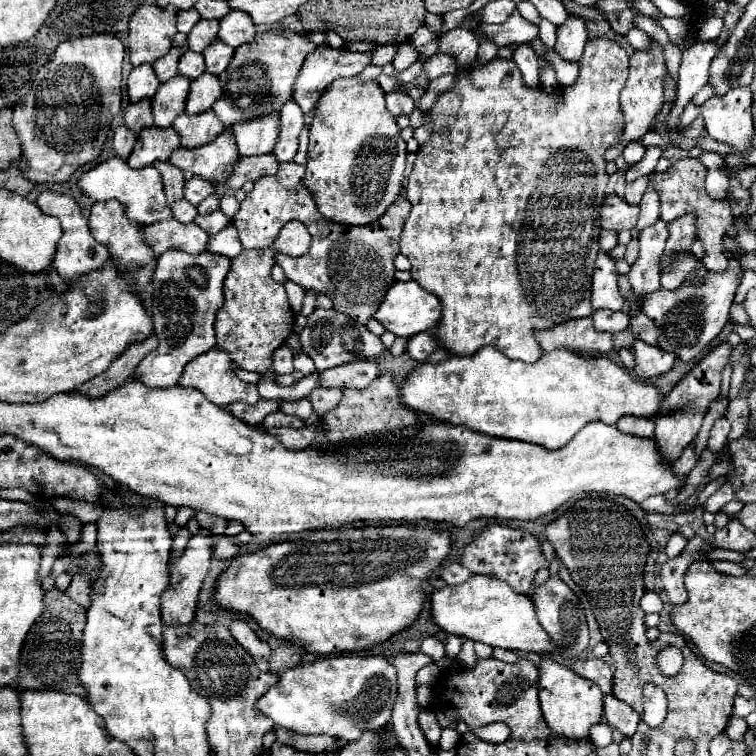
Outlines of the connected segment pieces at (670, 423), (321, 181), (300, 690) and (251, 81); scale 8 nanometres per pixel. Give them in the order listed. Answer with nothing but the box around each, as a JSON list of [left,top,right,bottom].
[[655,343,731,461],[305,77,405,225],[257,655,397,741],[215,29,315,127]]

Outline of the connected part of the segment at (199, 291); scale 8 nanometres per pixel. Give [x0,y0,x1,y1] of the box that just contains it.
[135,251,231,387]

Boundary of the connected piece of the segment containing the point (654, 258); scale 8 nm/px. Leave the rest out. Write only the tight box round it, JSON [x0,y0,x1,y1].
[627,219,669,299]

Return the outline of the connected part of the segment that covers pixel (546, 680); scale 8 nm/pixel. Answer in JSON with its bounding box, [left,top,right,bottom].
[539,657,603,739]

